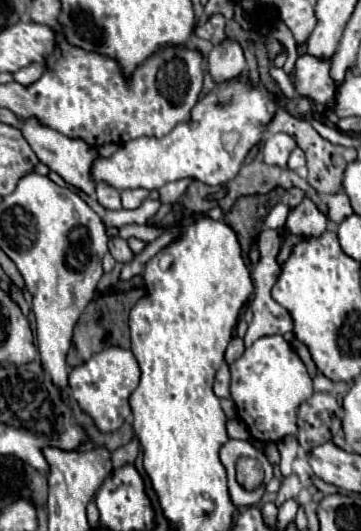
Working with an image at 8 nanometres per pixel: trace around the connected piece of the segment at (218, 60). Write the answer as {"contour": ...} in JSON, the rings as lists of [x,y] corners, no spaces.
{"contour":[[[225,38],[223,42],[213,46],[213,50],[207,56],[207,62],[209,62],[209,72],[215,78],[215,82],[235,78],[245,70],[243,46],[233,38]]]}

